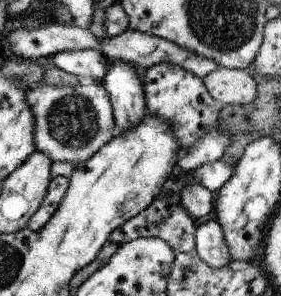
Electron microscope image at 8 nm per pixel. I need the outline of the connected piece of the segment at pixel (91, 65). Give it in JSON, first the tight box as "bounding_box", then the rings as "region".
{"bounding_box":[48,49,109,82],"region":[[[97,49],[61,51],[49,58],[48,62],[75,75],[82,82],[103,82],[109,72],[108,59]]]}

